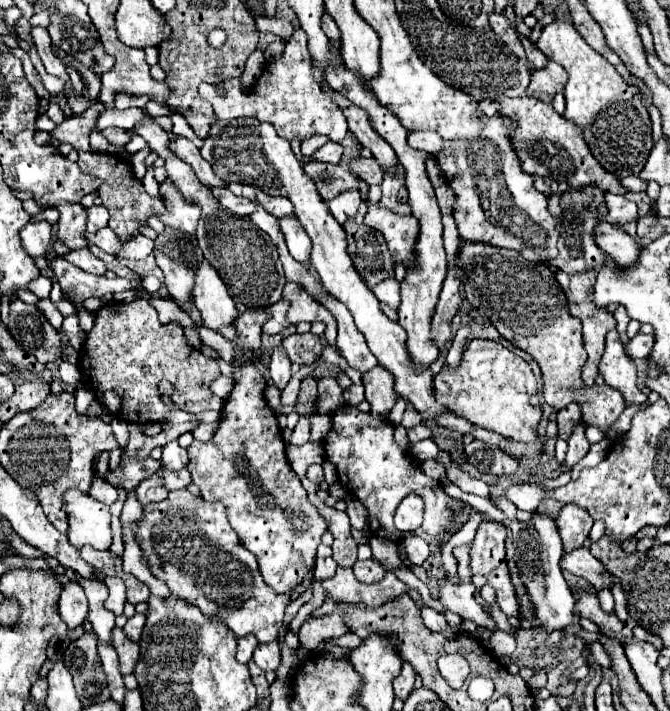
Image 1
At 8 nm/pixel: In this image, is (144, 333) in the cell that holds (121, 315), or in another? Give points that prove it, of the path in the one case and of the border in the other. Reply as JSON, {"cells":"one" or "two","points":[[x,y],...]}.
{"cells":"one","points":[[133,324]]}

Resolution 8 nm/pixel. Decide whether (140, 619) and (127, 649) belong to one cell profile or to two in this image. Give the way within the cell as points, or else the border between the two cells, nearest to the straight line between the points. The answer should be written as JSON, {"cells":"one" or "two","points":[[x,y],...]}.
{"cells":"two","points":[[123,628],[124,632],[126,633],[126,636],[128,636],[130,640],[133,640],[134,642],[138,643]]}

